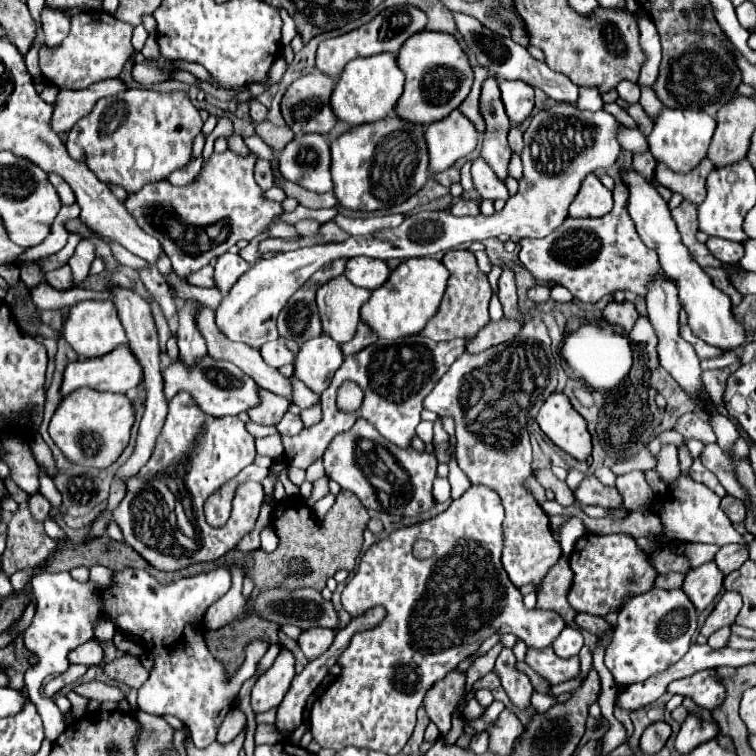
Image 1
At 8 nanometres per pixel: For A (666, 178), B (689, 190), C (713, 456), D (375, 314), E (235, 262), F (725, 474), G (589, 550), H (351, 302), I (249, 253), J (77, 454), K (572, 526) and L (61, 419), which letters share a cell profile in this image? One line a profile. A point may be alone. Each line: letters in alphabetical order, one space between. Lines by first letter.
A B
C F
D
E
G
H
I
J L
K

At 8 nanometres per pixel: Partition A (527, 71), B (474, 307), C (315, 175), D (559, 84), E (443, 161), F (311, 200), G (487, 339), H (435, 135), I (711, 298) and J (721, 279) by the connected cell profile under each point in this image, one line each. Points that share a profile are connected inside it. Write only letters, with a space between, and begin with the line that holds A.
A D
B
C
E H
F
G
I
J

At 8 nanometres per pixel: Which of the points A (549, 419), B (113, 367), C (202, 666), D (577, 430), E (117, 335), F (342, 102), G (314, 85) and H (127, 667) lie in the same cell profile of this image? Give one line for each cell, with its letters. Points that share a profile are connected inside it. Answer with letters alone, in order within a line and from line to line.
A D
B
C
E
F
G
H

